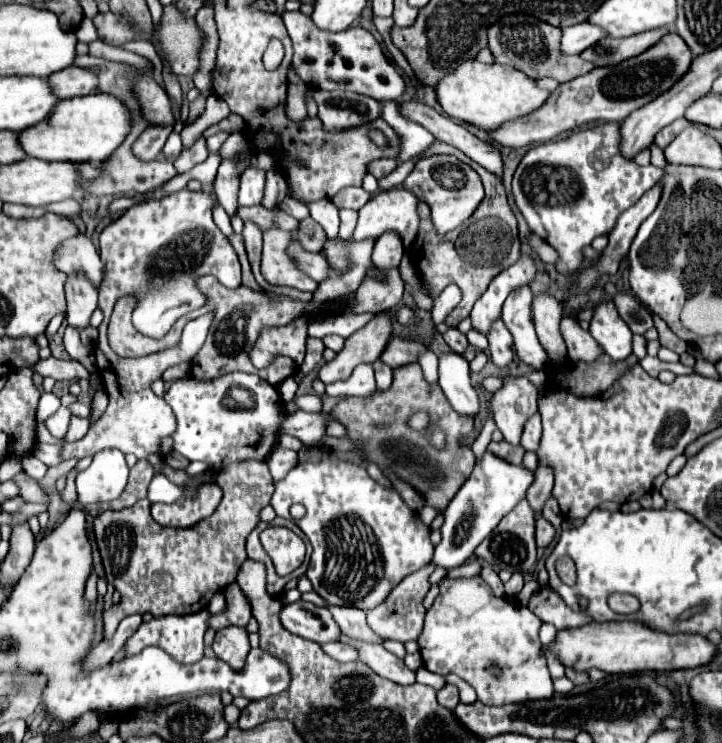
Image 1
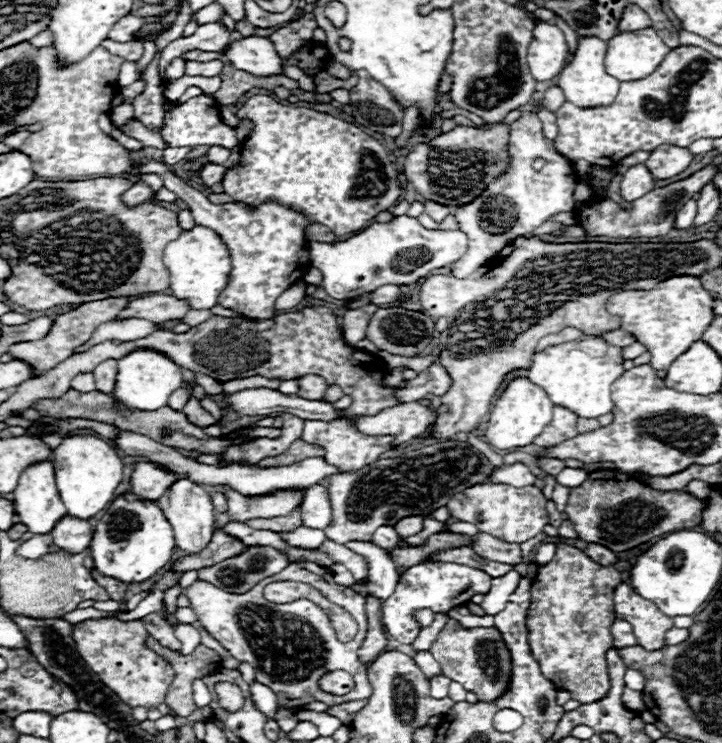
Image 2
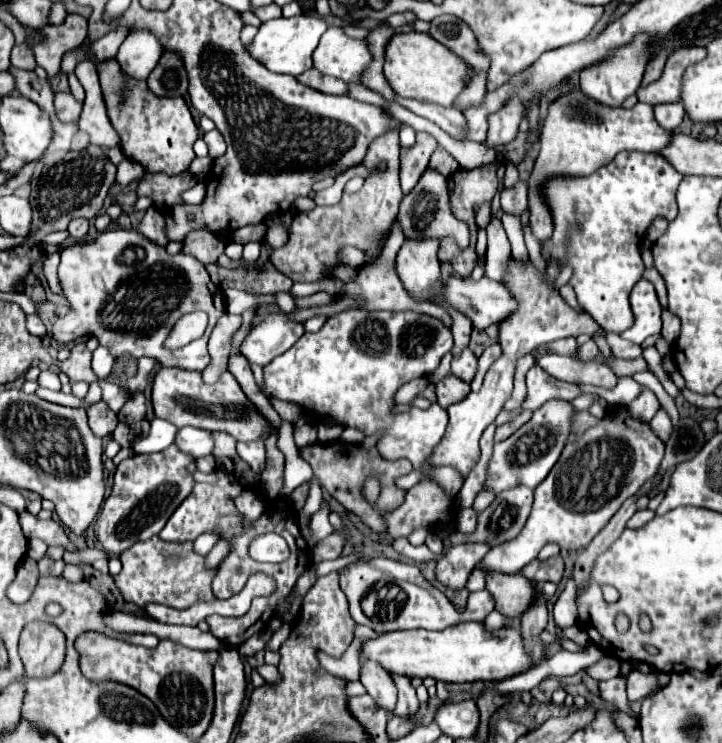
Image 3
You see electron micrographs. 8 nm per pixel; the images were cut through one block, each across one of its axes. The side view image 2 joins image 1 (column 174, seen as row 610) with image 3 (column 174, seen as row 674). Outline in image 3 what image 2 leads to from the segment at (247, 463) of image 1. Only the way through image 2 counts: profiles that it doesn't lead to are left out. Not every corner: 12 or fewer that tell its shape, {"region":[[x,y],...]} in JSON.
{"region":[[152,536],[120,554],[122,598],[188,608],[216,570]]}

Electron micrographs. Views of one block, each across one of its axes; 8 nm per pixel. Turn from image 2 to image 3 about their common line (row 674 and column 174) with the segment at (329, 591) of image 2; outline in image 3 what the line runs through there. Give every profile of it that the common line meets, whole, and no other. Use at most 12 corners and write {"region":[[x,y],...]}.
{"region":[[134,230],[62,248],[70,312],[52,340],[96,336],[166,368],[204,370],[208,342],[162,344],[224,296],[192,256]]}

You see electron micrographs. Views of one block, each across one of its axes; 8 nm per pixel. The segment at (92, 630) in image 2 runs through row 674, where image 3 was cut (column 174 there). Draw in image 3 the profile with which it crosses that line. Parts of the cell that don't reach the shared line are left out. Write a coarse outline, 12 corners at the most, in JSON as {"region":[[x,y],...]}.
{"region":[[96,62],[122,154],[186,172],[198,138],[184,98]]}

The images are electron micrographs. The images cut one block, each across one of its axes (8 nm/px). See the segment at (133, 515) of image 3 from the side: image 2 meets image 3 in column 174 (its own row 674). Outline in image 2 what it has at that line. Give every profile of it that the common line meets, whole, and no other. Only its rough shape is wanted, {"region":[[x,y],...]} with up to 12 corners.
{"region":[[448,620],[430,652],[448,678],[494,702],[508,688],[496,628]]}

